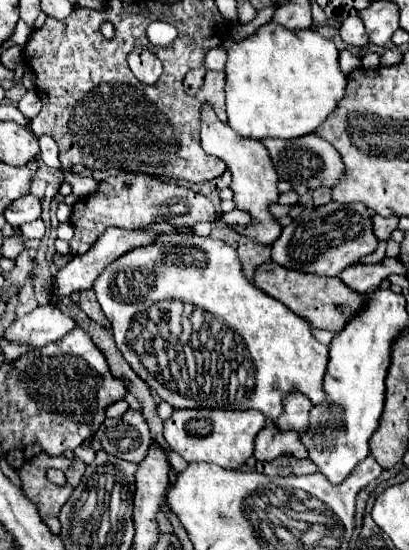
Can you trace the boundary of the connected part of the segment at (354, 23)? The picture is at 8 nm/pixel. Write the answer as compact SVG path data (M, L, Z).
M351 16L341 24L341 38L343 42L351 44L351 46L363 46L369 42L369 38L365 36L365 26L361 24L359 16Z

